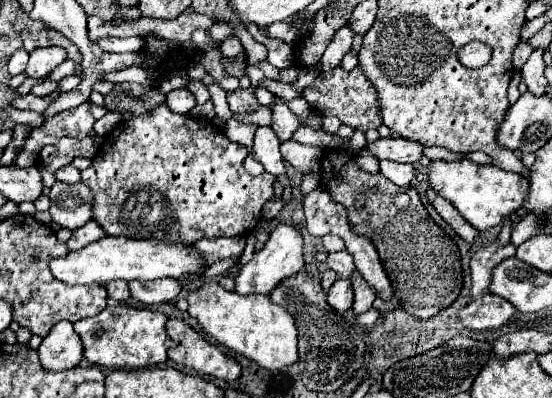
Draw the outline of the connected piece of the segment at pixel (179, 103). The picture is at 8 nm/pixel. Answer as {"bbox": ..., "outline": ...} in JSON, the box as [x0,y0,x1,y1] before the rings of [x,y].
{"bbox":[166,87,196,115],"outline":[[[182,87],[182,89],[174,89],[174,91],[170,91],[166,95],[166,105],[168,105],[170,111],[180,113],[180,115],[186,115],[188,111],[194,109],[196,99],[194,99],[194,95],[186,87]]]}

